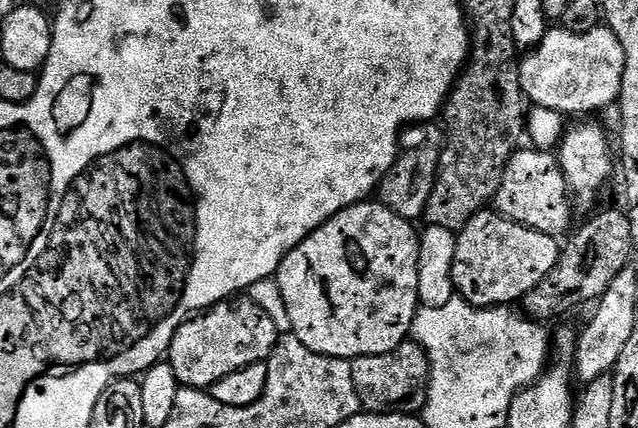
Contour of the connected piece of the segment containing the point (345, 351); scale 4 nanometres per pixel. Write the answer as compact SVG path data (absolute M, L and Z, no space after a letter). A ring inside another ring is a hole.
M366 199L347 207L336 213L327 223L319 226L303 243L299 243L281 261L277 269L275 279L279 283L279 291L283 291L283 303L287 306L287 315L291 318L292 336L303 343L303 347L311 347L319 355L328 357L344 357L352 359L355 357L370 357L371 355L383 355L395 347L399 347L413 332L413 320L419 308L417 296L419 295L419 233L414 222L403 219L373 199Z

